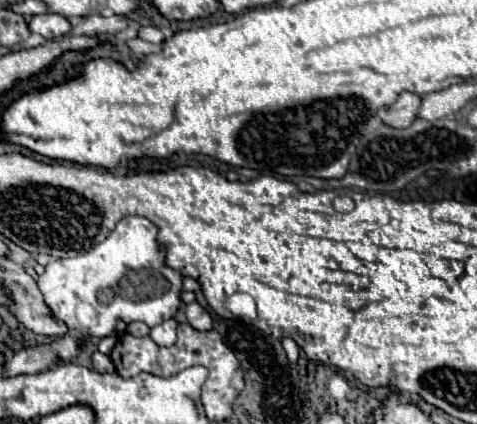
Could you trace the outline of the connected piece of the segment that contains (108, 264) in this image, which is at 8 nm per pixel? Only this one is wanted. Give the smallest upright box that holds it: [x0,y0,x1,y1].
[37,217,183,339]

